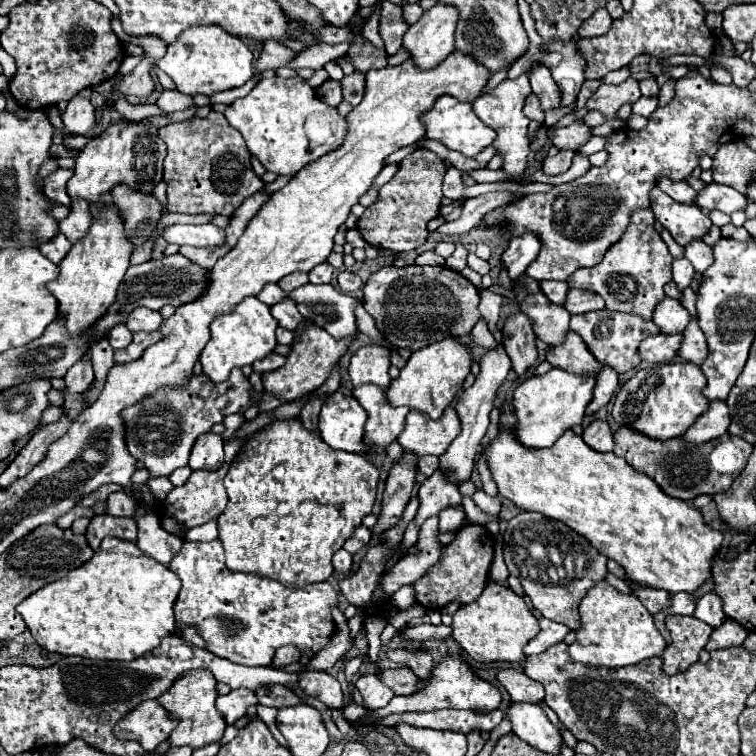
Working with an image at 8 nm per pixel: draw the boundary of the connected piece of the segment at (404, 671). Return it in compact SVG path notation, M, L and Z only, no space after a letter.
M401 667L401 669L383 669L379 673L381 683L385 683L389 689L393 689L395 695L411 695L417 685L417 677L411 669Z

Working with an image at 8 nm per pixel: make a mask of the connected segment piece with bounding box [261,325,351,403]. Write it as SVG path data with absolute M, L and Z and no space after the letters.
M315 325L307 327L303 331L301 339L291 347L291 353L287 355L287 363L277 371L269 371L269 373L261 375L265 393L281 399L283 403L291 403L291 401L303 397L305 393L311 393L313 389L317 389L325 383L325 379L331 373L331 367L339 361L339 357L347 351L349 345L351 345L349 339L337 341L321 327L315 327Z

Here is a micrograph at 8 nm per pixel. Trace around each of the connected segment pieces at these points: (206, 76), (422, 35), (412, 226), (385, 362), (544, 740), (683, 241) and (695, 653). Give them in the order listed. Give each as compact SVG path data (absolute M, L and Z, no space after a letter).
M197 25L185 29L175 43L167 47L167 53L157 67L165 71L177 85L179 93L185 95L213 95L215 91L225 91L245 85L253 77L253 53L249 47L231 33L225 33L217 25Z
M435 5L421 15L403 35L403 49L409 51L409 61L421 71L435 69L455 51L453 35L459 11L451 5Z
M417 149L399 161L395 177L379 189L379 197L361 215L357 229L363 239L377 247L395 253L417 249L427 239L427 223L439 215L441 209L441 183L445 175L445 163L431 151Z
M365 345L359 351L353 353L351 365L349 365L349 377L353 387L361 385L377 385L381 389L387 389L391 383L389 377L389 349L385 345Z
M511 703L511 707L505 713L509 721L513 723L513 733L525 739L535 749L559 755L563 737L559 729L547 719L543 709L533 703Z
M657 187L651 193L651 211L681 247L703 239L711 229L711 219L697 205L677 203Z
M667 617L667 629L671 633L671 645L667 645L667 649L663 651L663 671L667 675L677 675L681 671L685 671L689 665L697 663L699 659L699 651L705 647L709 635L713 633L711 625L705 625L703 621L699 621L697 617Z

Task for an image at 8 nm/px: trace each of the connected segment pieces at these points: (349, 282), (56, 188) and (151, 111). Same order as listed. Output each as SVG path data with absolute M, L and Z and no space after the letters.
M341 271L339 277L337 277L337 281L339 281L339 289L343 293L353 293L353 291L357 291L363 285L363 281L359 279L359 275L355 275L351 271Z
M57 169L55 173L51 173L47 179L45 179L45 189L43 189L43 193L49 197L49 199L53 199L53 201L57 201L57 203L61 203L61 205L71 205L71 197L67 195L67 191L65 191L65 185L67 185L67 181L73 177L73 171L71 169Z
M119 97L115 101L115 109L121 113L121 117L131 119L131 121L139 121L139 119L147 119L147 117L155 117L155 115L161 115L163 113L153 103L145 103L145 105L135 105L133 107L125 97Z

